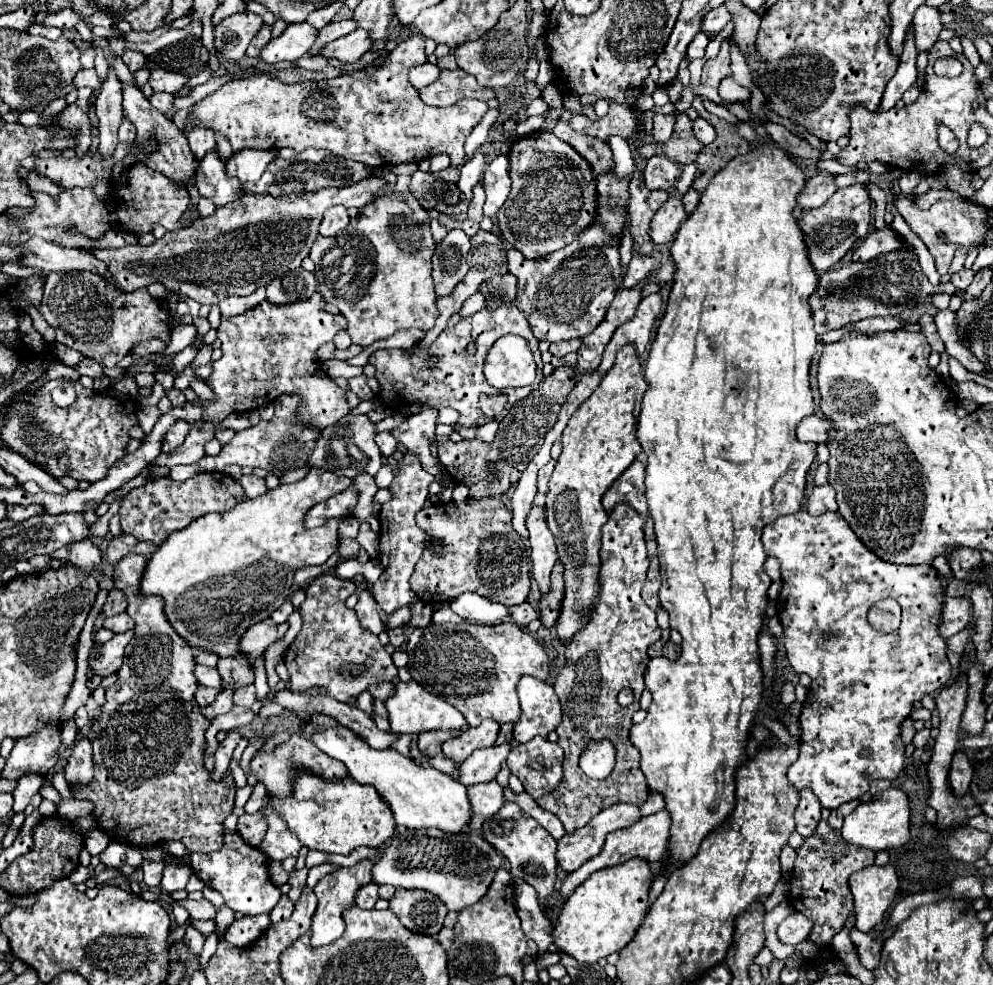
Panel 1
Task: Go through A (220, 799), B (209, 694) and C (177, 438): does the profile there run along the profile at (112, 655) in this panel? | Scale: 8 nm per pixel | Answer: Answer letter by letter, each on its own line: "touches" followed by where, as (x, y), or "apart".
A: touches (124, 651)
B: apart
C: apart

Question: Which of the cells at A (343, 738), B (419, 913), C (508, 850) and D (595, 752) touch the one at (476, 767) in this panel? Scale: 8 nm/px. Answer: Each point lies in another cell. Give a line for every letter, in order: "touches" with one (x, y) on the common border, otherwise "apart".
A: touches (460, 782)
B: apart
C: apart
D: apart

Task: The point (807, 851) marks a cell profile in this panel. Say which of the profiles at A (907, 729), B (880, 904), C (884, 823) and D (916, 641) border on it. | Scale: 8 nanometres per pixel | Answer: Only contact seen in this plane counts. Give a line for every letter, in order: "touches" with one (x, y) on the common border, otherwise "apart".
A: apart
B: touches (849, 885)
C: touches (850, 842)
D: touches (846, 802)

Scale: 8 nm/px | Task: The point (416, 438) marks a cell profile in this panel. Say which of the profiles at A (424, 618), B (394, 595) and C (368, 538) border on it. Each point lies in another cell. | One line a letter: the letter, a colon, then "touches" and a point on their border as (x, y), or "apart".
A: apart
B: touches (422, 465)
C: apart

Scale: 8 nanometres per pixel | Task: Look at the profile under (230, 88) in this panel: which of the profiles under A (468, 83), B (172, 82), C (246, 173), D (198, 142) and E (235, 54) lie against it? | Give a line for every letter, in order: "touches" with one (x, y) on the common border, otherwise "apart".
A: touches (448, 104)
B: apart
C: touches (255, 148)
D: touches (201, 126)
E: apart

